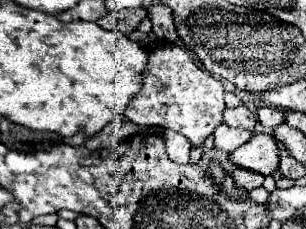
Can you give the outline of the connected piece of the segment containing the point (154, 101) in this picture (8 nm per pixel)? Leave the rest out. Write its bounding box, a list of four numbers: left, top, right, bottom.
[125,42,223,150]

